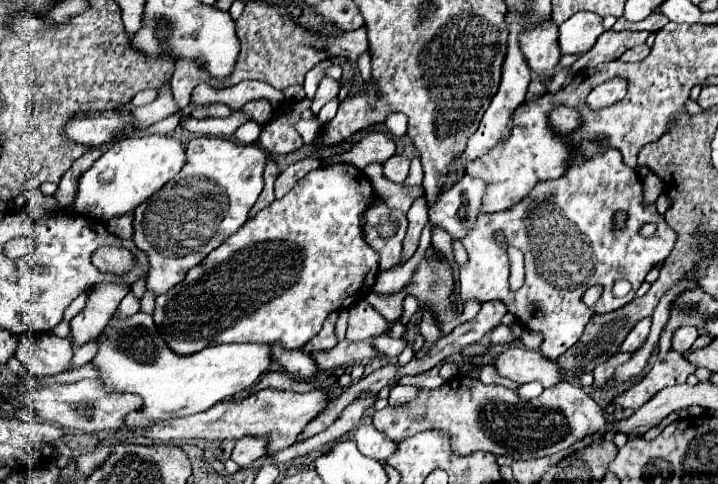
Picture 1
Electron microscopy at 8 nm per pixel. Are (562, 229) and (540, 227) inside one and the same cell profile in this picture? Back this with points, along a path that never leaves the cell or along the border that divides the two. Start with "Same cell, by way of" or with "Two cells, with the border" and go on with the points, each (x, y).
Same cell, by way of (550, 230)

